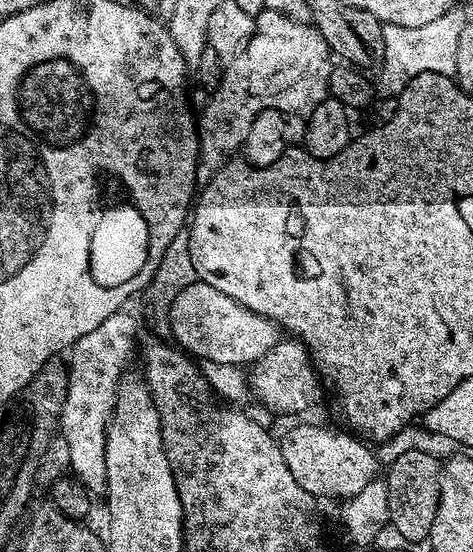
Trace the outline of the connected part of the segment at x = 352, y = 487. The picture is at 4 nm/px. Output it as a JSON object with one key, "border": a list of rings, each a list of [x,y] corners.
{"border":[[[296,425],[284,435],[281,434],[278,441],[282,457],[298,485],[318,499],[352,497],[360,493],[379,474],[380,462],[373,448],[371,451],[368,447],[370,445],[355,434],[339,430],[320,425]]]}

